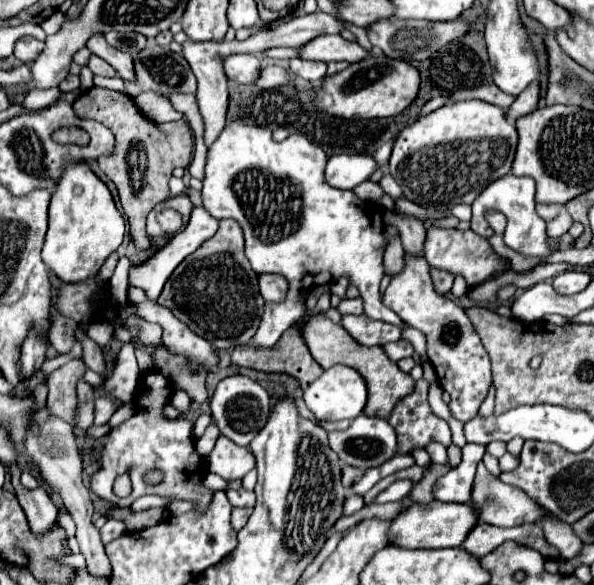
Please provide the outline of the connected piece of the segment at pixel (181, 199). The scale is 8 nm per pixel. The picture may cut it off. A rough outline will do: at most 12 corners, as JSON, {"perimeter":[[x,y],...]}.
{"perimeter":[[172,196],[164,206],[182,214],[182,230],[186,228],[192,212],[188,196]]}

